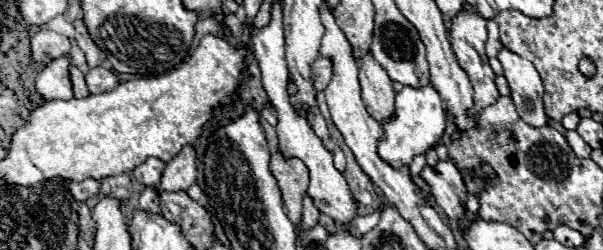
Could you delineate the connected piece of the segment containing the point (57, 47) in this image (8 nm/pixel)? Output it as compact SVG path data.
M50 29L38 31L30 41L30 53L32 61L38 65L48 65L48 61L54 61L56 57L64 57L70 51L70 41L64 35L58 35Z

